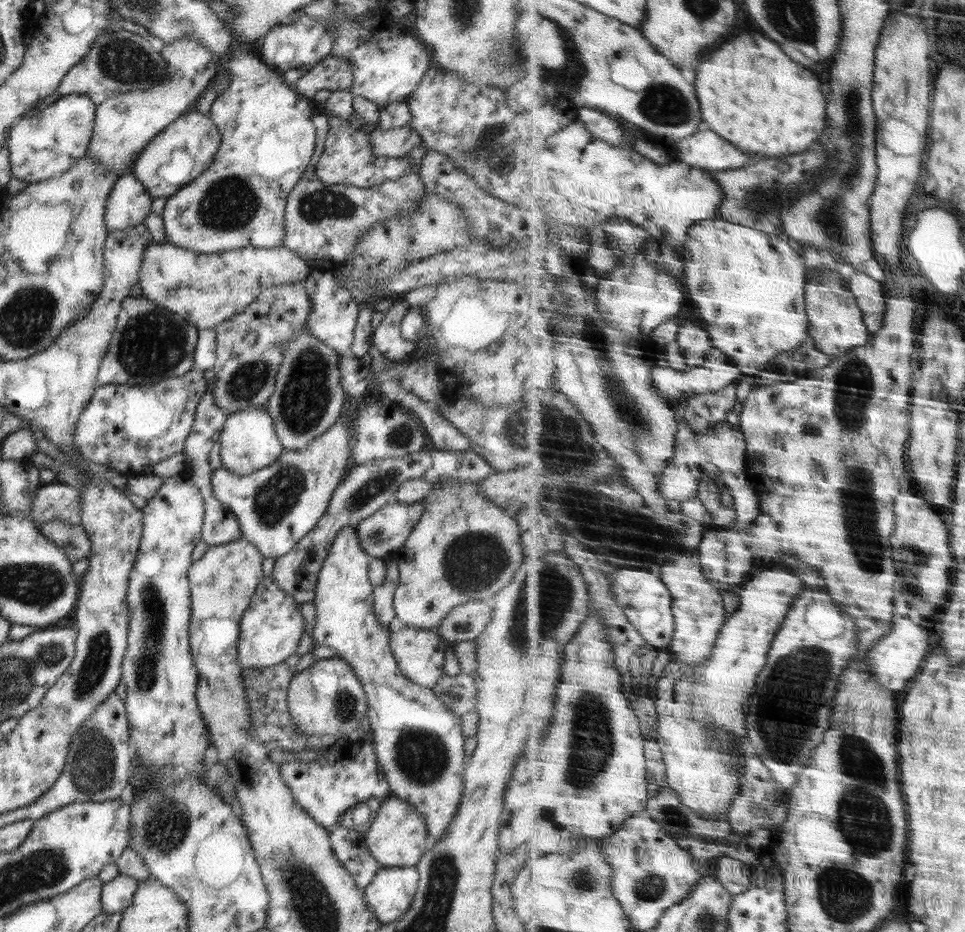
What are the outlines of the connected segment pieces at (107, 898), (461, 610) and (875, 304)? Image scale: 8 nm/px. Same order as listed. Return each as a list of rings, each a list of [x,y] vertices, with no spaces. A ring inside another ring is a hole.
[[[118,873],[118,875],[108,881],[103,882],[101,892],[102,913],[114,914],[122,913],[133,901],[139,880]]]
[[[469,600],[448,613],[440,623],[438,635],[449,644],[475,640],[490,623],[493,607],[484,600]]]
[[[855,272],[848,279],[848,285],[851,291],[858,297],[858,302],[865,312],[865,321],[869,331],[874,334],[880,332],[885,327],[885,318],[887,315],[887,297],[886,286],[882,281],[872,278],[864,272]]]

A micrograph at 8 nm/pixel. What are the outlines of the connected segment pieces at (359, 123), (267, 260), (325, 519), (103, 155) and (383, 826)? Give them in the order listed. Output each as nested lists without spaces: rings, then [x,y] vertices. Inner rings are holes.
[[[356,113],[352,114],[351,120],[358,130],[370,137],[374,155],[404,157],[423,144],[422,138],[410,127],[380,130],[378,125],[365,123]]]
[[[150,241],[143,250],[139,272],[142,296],[187,320],[194,328],[216,328],[242,312],[263,290],[304,282],[311,268],[288,248],[246,247],[200,254],[172,243]]]
[[[426,446],[418,452],[411,452],[400,458],[378,458],[362,466],[351,466],[340,481],[339,487],[334,490],[326,512],[314,528],[307,532],[290,552],[276,559],[272,578],[280,591],[286,592],[286,595],[290,595],[297,603],[311,602],[316,594],[318,574],[322,570],[336,535],[345,527],[345,524],[358,524],[361,519],[394,502],[399,485],[404,484],[406,480],[424,479],[432,483],[457,478],[473,482],[481,481],[494,472],[496,470],[474,450],[443,451]]]
[[[193,36],[165,45],[159,53],[167,62],[164,84],[158,84],[148,90],[126,92],[97,105],[92,140],[87,154],[95,156],[101,166],[111,174],[126,173],[137,153],[142,151],[154,136],[193,109],[199,96],[218,72],[217,55],[203,46],[199,38]]]
[[[388,796],[381,801],[372,826],[362,836],[369,853],[384,867],[411,867],[428,850],[431,839],[425,820],[410,803],[398,797]]]

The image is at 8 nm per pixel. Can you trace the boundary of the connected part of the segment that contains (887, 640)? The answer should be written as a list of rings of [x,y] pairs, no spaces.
[[[900,618],[900,620],[896,620],[894,630],[870,649],[867,663],[873,676],[882,686],[890,688],[898,696],[905,696],[903,690],[908,688],[912,678],[916,678],[918,670],[922,668],[924,658],[930,652],[930,646],[932,646],[930,632],[924,626],[916,624],[910,618]]]

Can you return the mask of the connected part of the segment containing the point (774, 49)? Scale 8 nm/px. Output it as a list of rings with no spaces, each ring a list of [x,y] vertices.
[[[740,34],[736,40],[724,44],[714,54],[706,56],[698,72],[697,94],[702,96],[704,120],[712,130],[726,136],[744,152],[766,154],[770,158],[788,158],[793,154],[811,152],[826,133],[828,102],[817,74],[792,60],[778,41],[760,34]]]

